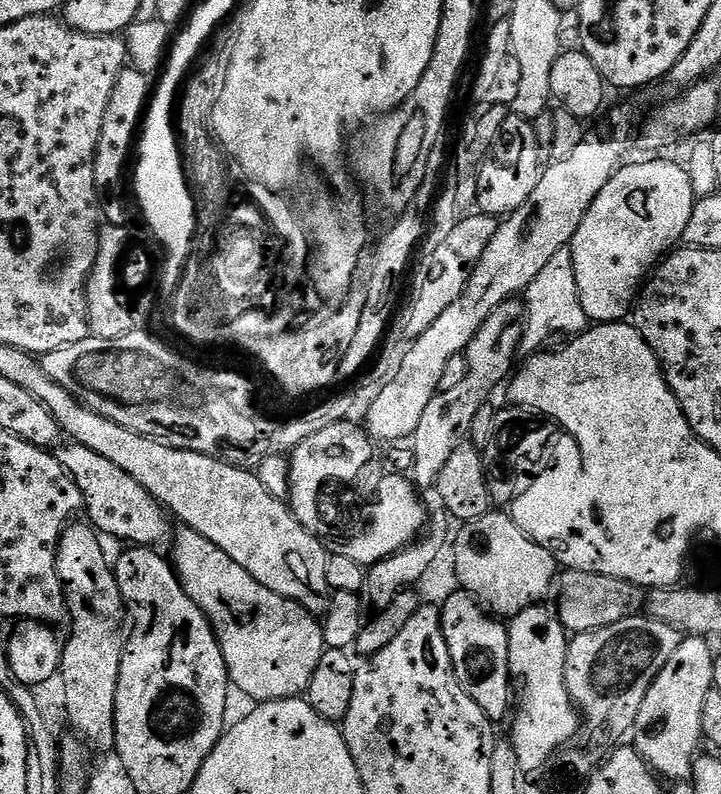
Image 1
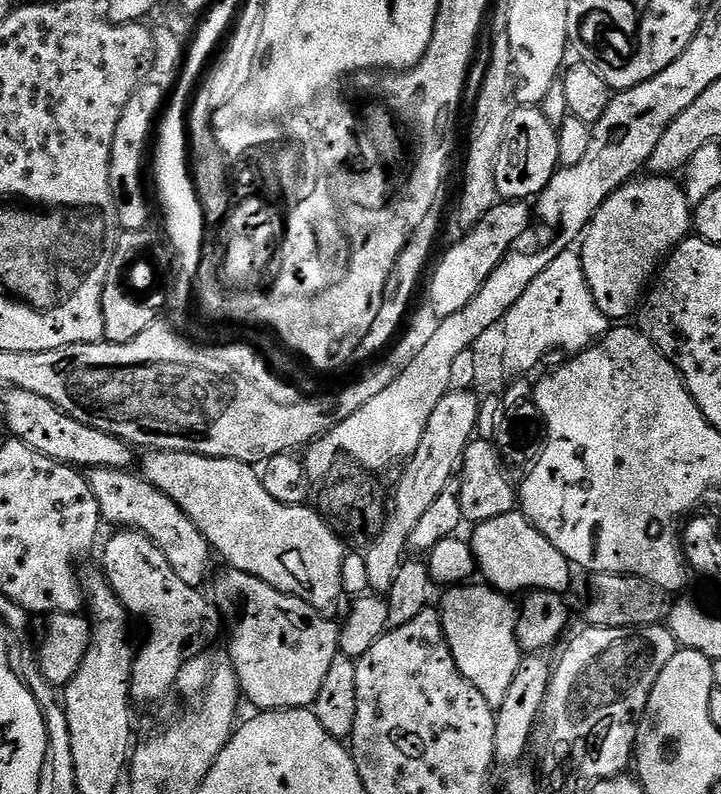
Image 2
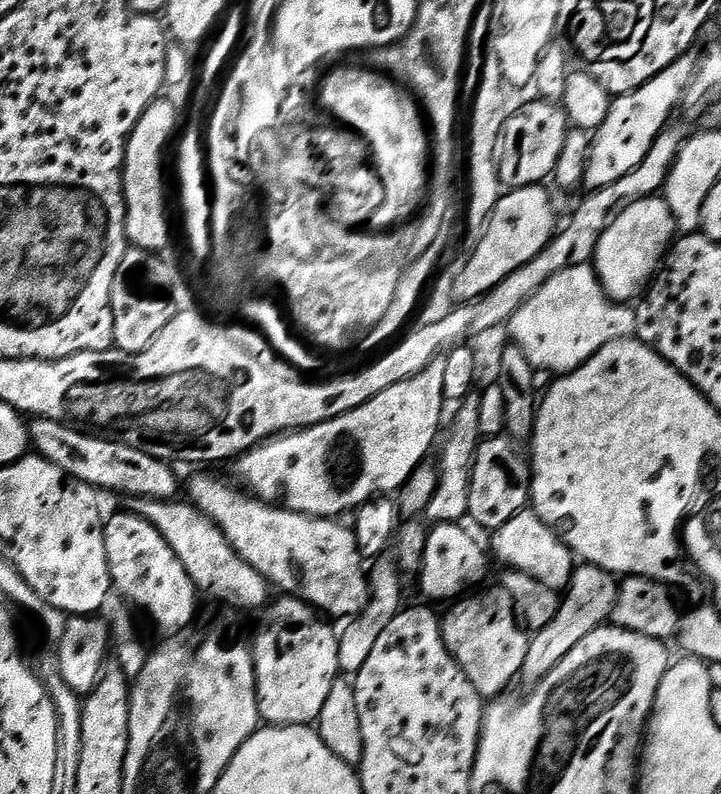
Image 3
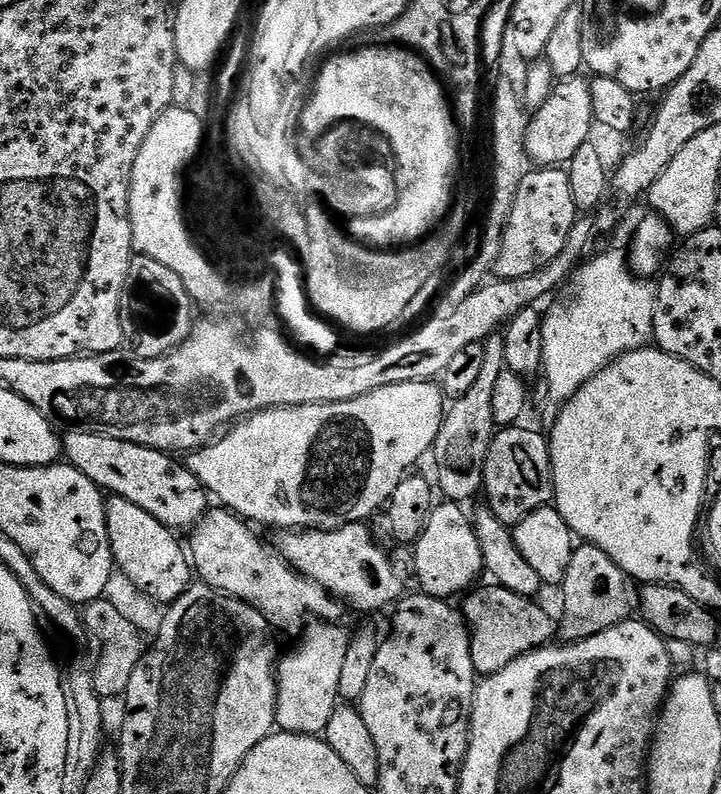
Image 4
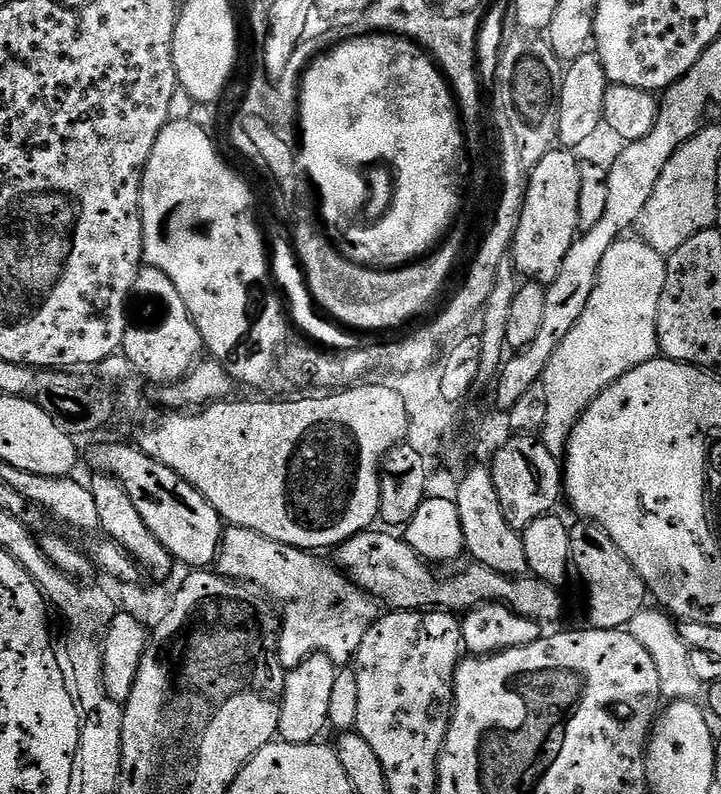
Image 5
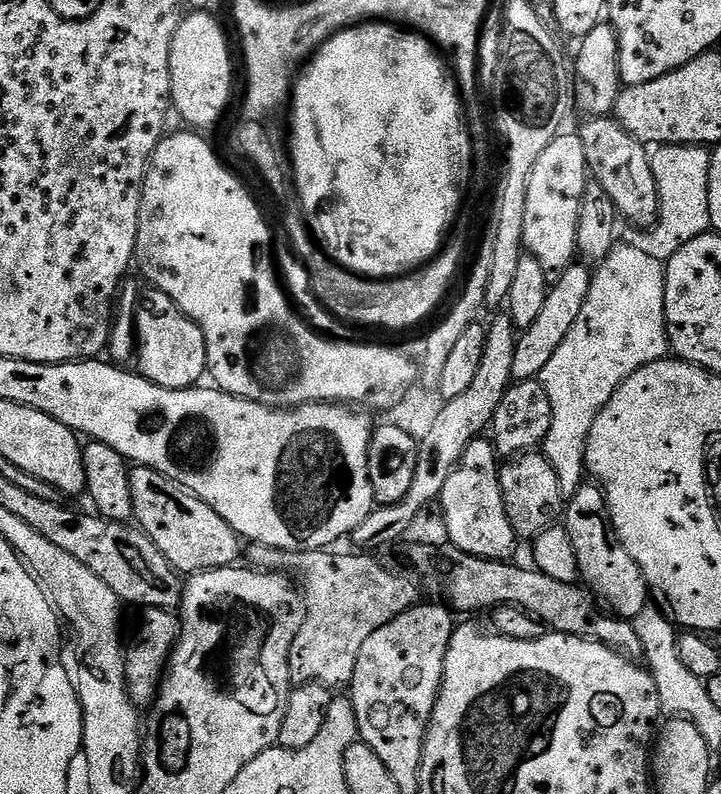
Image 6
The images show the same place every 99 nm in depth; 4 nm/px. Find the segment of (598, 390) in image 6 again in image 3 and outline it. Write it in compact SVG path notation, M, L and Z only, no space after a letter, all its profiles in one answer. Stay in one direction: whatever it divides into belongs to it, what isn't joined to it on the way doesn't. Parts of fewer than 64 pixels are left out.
M591 263L579 264L573 268L567 268L562 270L558 274L554 274L554 278L550 278L536 291L535 295L530 297L515 314L512 315L511 320L506 325L507 331L512 331L511 339L523 352L526 354L526 358L531 362L533 368L537 370L543 370L545 368L548 372L556 372L552 374L563 374L565 372L572 372L575 368L582 366L587 360L598 354L600 350L607 344L614 342L615 340L627 340L636 336L636 308L627 304L617 304L616 301L609 298L603 285L600 284L599 277L596 276L596 269Z

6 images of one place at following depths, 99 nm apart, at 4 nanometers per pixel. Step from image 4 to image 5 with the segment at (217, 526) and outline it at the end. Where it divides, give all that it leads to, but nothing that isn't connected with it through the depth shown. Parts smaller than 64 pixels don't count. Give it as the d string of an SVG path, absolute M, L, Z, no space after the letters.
M235 526L225 527L220 540L215 571L228 580L239 580L262 590L277 605L284 604L280 665L286 670L298 667L311 656L328 656L337 666L351 665L362 638L366 638L366 630L382 612L376 597L360 589L335 563L327 564L320 556L323 555L312 550L274 542L274 538L258 534L258 530Z

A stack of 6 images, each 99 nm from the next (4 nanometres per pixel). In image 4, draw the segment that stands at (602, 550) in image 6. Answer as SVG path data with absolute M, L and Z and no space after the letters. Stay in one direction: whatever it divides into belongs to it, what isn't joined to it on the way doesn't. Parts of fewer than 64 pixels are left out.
M581 543L573 551L570 566L564 575L562 591L564 591L564 617L560 620L560 636L564 642L585 640L594 634L602 634L602 630L618 626L633 615L638 604L638 588L632 577L627 576L607 554L593 544Z

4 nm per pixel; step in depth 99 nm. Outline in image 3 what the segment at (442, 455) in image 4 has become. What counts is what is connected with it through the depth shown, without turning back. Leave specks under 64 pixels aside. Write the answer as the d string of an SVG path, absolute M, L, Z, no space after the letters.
M469 398L459 405L456 412L456 421L452 429L443 437L444 457L438 463L440 481L434 490L434 498L430 498L430 506L426 513L429 525L463 521L468 516L470 506L470 482L474 470L474 458L482 439L480 434L480 402L479 399Z

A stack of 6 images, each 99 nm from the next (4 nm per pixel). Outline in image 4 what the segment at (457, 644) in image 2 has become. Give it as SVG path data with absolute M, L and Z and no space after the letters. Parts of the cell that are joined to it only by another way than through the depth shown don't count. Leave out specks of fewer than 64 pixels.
M499 586L493 587L493 589L492 596L488 592L469 591L466 596L468 609L463 609L462 612L472 646L472 660L476 664L477 673L480 674L491 674L502 667L501 661L492 660L492 652L505 651L503 657L505 661L515 660L517 655L523 653L525 649L535 649L540 642L536 640L540 640L544 636L542 625L524 625L528 616L535 614L536 608L532 605L535 603L517 595L504 601L506 599L504 589Z

